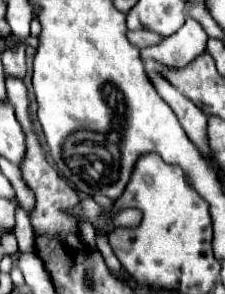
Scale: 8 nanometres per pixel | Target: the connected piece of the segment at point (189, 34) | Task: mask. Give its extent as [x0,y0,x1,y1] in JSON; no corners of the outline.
[141,17,207,67]

